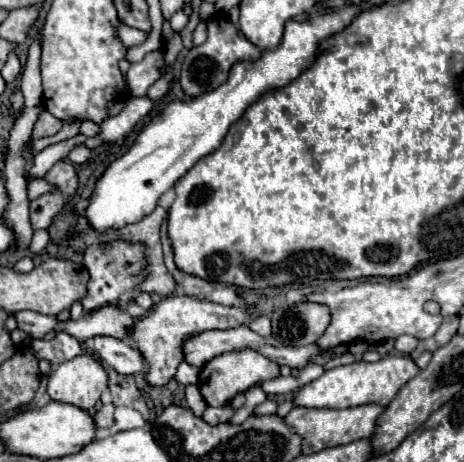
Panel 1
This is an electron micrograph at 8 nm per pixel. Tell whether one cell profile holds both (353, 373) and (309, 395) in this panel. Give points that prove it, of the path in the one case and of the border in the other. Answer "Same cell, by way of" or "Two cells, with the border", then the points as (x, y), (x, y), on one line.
Same cell, by way of (339, 397)

